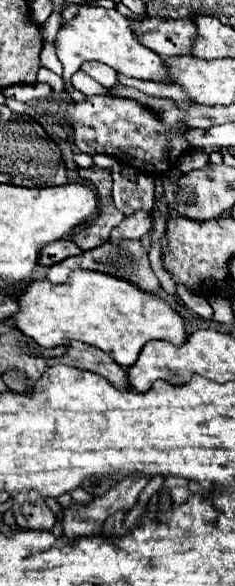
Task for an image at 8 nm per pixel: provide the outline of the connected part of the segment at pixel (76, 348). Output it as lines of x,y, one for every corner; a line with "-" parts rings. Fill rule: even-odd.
72,340
66,346
66,354
62,358
58,358
58,362
66,362
68,366
74,366
74,368
80,368
80,370
96,372
96,374
104,376
114,388
128,390
124,368
118,366
106,352
102,352
94,346

